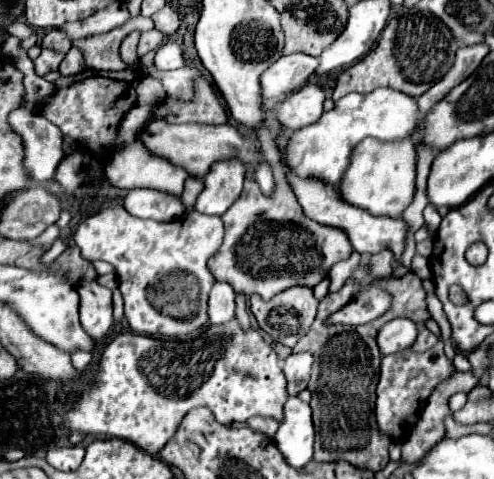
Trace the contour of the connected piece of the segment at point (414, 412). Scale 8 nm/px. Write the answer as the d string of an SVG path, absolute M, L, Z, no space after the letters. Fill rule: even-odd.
M437 341L425 353L415 353L413 349L403 349L399 353L385 355L381 359L381 375L377 383L377 401L375 401L375 419L379 431L391 441L405 441L407 435L415 429L423 409L427 407L429 395L439 383L445 383L457 373L451 359L443 353L443 341Z

